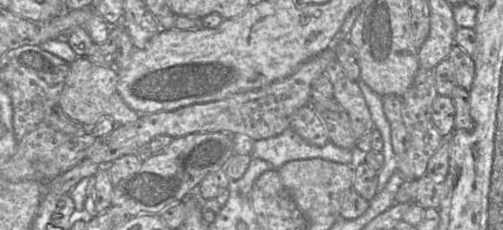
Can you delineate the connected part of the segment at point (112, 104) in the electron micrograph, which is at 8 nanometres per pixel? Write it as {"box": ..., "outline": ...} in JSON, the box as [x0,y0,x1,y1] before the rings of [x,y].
{"box":[59,57,140,127],"outline":[[[77,57],[70,63],[59,105],[68,117],[87,127],[93,127],[104,117],[110,117],[116,125],[132,123],[140,114],[124,102],[117,90],[117,83],[118,72],[115,67],[96,64],[87,57]]]}

